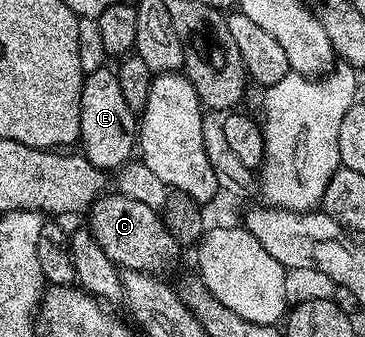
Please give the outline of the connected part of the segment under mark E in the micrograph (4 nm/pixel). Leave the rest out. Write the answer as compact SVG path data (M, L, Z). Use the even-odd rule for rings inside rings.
M104 65L83 76L79 143L81 154L105 173L114 172L136 154L137 115L125 102L125 97L121 94L121 81L112 68L110 71L110 66Z

